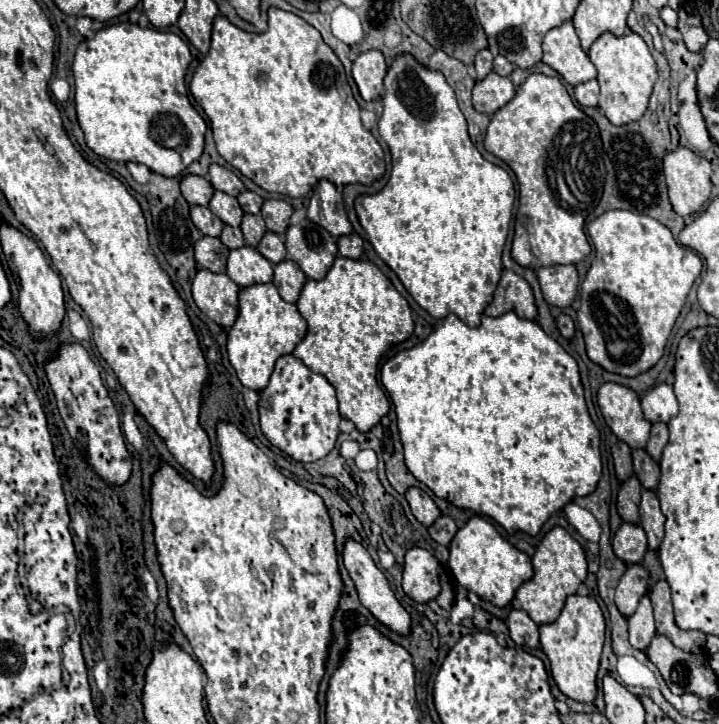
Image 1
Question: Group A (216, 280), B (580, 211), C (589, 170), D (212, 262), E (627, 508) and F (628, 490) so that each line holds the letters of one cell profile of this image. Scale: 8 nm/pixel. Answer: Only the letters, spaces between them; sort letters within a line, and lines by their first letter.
A
B C
D
E F

